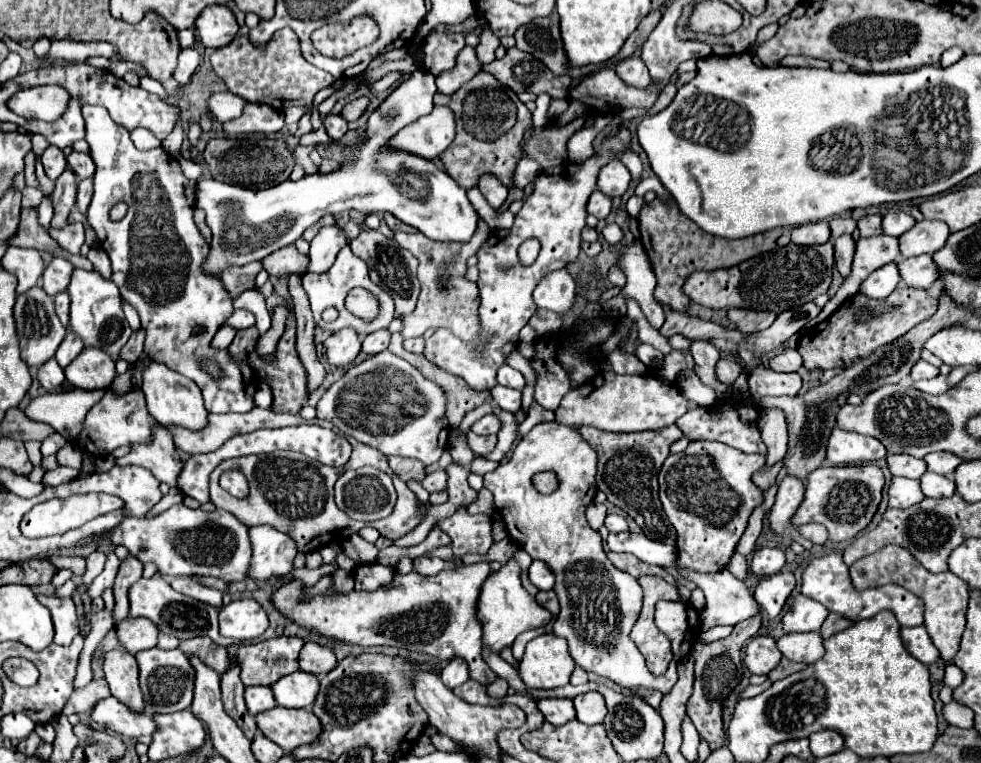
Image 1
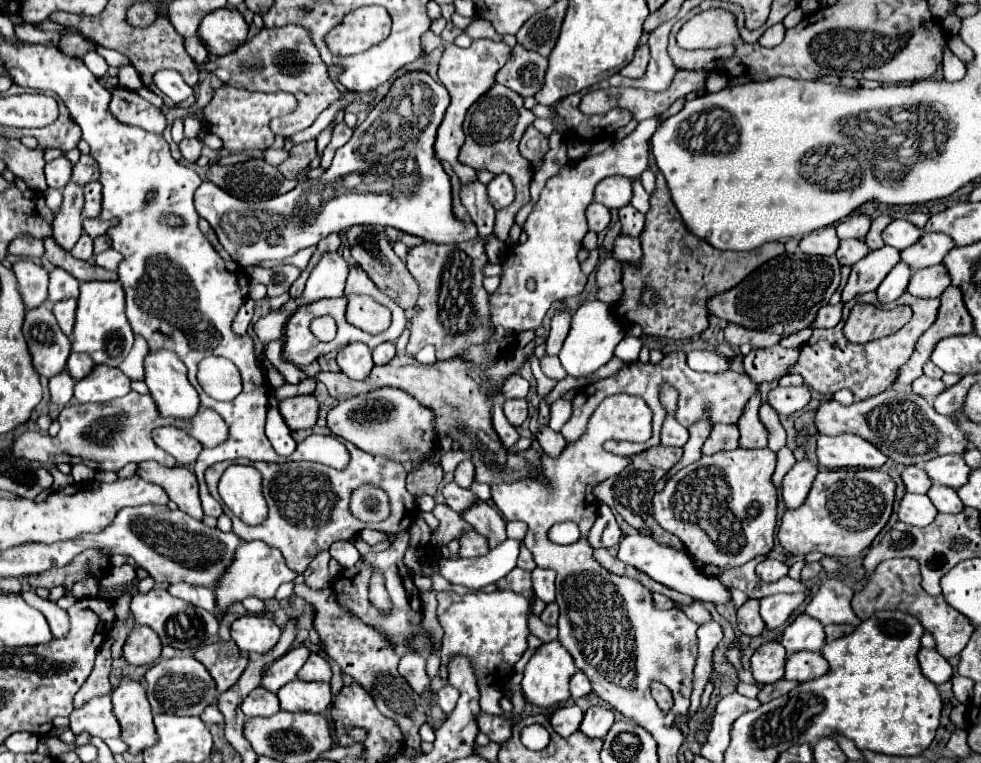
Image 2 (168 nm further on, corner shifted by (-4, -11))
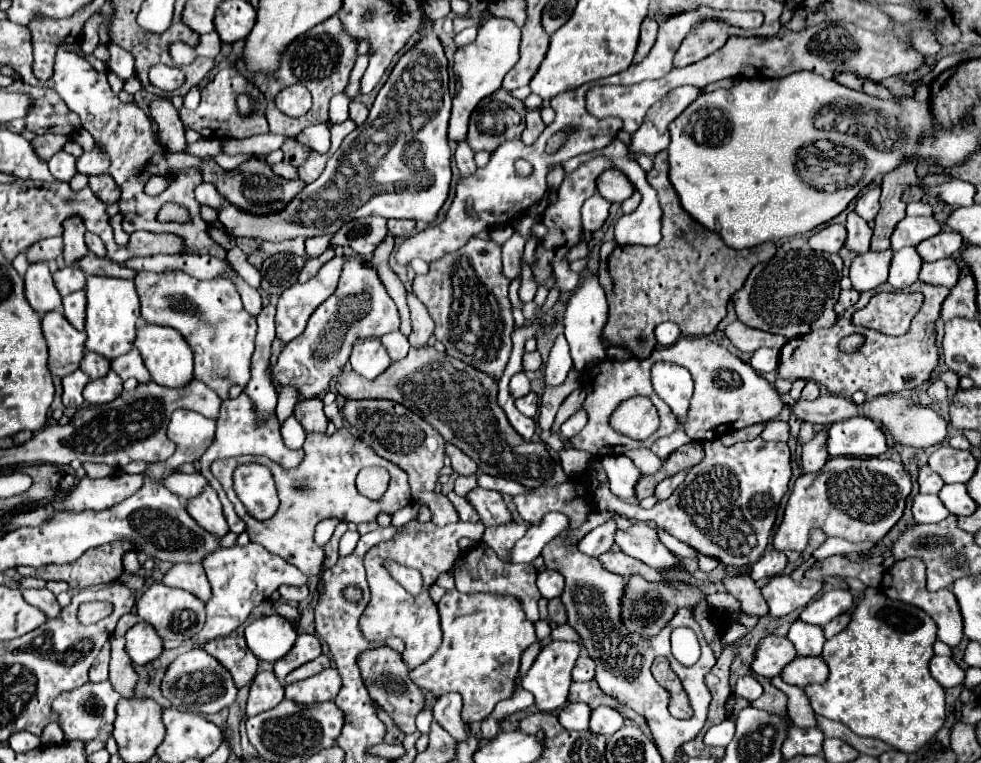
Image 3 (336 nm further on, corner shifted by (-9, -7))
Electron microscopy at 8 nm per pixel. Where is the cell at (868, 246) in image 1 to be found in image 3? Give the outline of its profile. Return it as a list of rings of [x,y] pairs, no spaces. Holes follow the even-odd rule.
[[[870,250],[866,254],[858,254],[850,266],[850,280],[854,290],[866,292],[884,284],[888,280],[890,258],[892,258],[892,250],[886,252]]]

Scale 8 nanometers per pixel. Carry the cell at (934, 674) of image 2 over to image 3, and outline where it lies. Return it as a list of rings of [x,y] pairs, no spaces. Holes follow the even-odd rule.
[[[934,656],[930,662],[930,672],[946,690],[964,682],[964,670],[952,658],[946,656]]]

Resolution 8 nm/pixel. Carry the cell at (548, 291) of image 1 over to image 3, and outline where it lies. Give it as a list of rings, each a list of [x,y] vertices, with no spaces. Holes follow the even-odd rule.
[[[560,334],[550,350],[550,358],[544,364],[544,378],[546,386],[560,386],[566,380],[566,374],[572,368],[572,358],[568,352],[568,342],[564,334]]]

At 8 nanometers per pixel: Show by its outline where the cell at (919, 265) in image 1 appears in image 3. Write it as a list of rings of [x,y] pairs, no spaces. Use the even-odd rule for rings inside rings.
[[[944,258],[944,260],[922,264],[920,280],[926,282],[926,284],[930,282],[930,284],[936,284],[936,286],[952,288],[958,282],[958,274],[960,274],[960,268],[958,268],[956,260]]]

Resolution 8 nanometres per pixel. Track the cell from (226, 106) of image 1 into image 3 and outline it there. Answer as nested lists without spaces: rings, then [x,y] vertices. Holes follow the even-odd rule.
[[[14,82],[16,92],[26,92],[34,98],[34,106],[30,114],[24,118],[24,130],[44,134],[44,132],[62,132],[70,134],[76,132],[82,124],[78,114],[74,114],[58,92],[42,86],[28,86],[24,82]]]

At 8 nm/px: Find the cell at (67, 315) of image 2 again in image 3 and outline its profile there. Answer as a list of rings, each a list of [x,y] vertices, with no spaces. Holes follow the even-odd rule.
[[[72,292],[68,296],[62,298],[62,310],[64,316],[68,318],[68,322],[76,328],[76,330],[84,330],[84,318],[86,318],[86,292]]]

